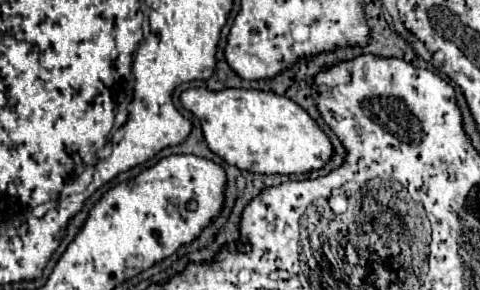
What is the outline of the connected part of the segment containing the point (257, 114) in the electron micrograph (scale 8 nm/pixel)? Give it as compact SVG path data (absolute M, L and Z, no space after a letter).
M186 90L180 96L186 110L200 122L208 148L224 162L256 174L308 174L324 168L334 146L324 130L294 100L262 90Z

